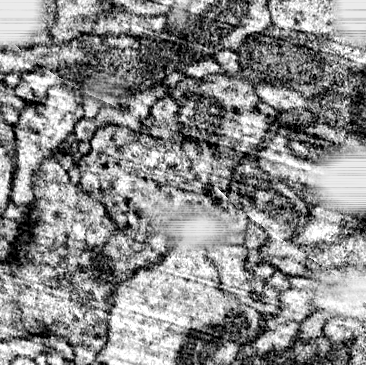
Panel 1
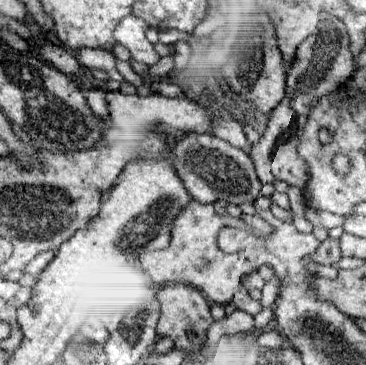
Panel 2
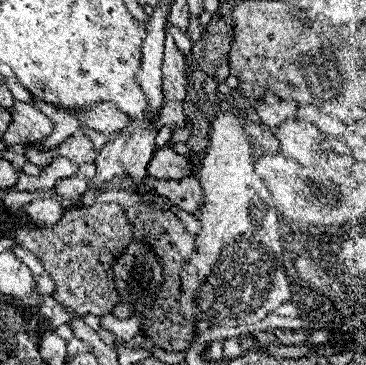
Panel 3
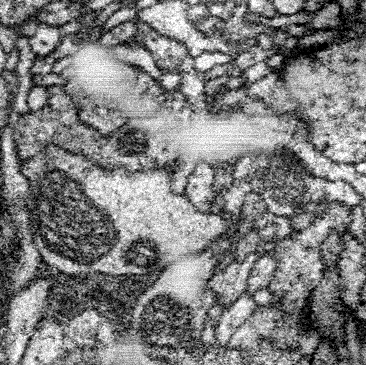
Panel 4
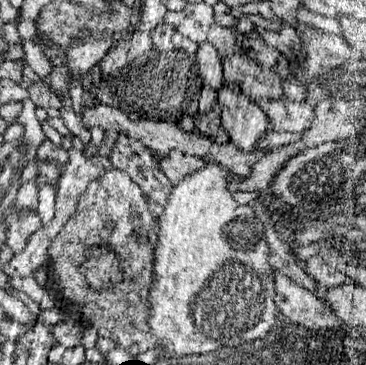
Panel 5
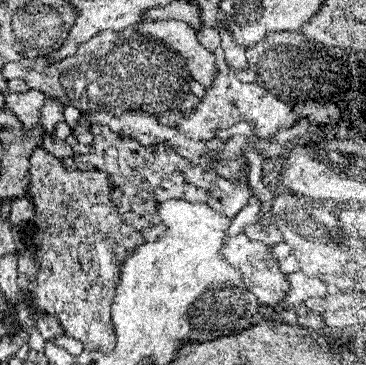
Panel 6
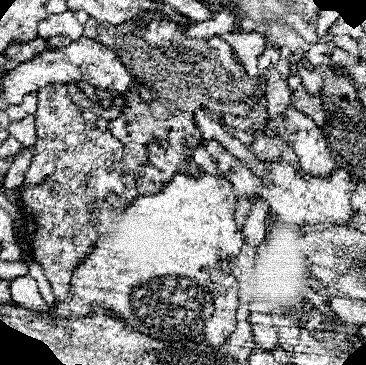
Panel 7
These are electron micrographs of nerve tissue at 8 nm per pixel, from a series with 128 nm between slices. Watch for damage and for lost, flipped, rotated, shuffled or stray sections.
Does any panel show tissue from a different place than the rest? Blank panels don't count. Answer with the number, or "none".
2

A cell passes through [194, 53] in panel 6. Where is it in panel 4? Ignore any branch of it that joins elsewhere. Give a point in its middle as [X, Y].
[228, 285]

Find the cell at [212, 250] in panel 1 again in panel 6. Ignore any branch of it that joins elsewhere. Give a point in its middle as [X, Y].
[260, 268]

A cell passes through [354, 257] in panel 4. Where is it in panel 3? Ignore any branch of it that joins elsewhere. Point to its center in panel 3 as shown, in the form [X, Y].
[316, 67]

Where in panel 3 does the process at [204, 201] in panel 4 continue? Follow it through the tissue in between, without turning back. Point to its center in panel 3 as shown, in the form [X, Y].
[166, 163]

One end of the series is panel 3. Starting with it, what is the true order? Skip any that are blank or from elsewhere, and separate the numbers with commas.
3, 4, 5, 7, 6, 1

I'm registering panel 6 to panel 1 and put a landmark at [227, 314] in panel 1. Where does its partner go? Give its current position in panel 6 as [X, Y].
[213, 297]

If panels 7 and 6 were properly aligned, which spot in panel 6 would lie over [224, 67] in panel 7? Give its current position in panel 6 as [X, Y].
[167, 44]

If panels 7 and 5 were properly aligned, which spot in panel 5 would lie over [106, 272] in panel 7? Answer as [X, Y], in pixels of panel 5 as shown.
[158, 309]

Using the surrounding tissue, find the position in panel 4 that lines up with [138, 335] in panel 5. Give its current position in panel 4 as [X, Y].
[31, 114]

